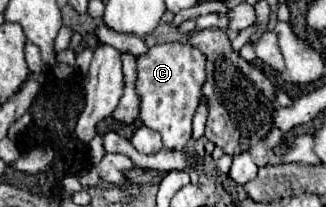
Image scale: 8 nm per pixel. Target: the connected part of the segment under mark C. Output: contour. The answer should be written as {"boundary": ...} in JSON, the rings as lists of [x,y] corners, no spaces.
{"boundary":[[[178,40],[178,42],[164,42],[150,46],[146,54],[138,56],[136,68],[136,92],[140,98],[140,120],[144,126],[160,132],[164,140],[164,148],[168,150],[182,150],[192,136],[192,118],[202,100],[202,86],[206,80],[206,56],[198,52],[198,48]]]}

